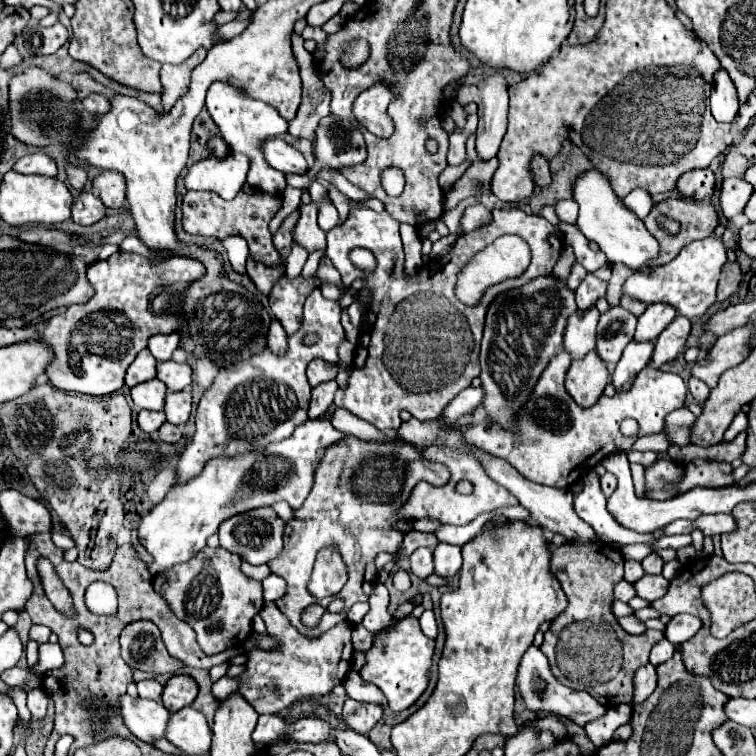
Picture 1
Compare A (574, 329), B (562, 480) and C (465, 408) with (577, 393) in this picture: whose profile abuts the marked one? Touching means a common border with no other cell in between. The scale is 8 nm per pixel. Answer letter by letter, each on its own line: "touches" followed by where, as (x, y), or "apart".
A: touches (585, 355)
B: touches (570, 394)
C: apart

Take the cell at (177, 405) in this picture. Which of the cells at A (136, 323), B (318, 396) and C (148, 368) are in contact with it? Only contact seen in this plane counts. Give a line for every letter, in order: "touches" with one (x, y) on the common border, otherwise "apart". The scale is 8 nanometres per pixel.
A: apart
B: apart
C: apart

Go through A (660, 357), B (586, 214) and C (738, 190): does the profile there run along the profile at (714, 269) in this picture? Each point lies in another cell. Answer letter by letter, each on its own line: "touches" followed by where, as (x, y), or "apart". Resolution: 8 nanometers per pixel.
A: touches (686, 317)
B: touches (643, 273)
C: apart

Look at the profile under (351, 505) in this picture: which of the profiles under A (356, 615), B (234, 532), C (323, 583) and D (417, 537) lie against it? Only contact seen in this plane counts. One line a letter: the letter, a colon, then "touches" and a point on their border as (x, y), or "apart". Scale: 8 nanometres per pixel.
A: touches (353, 605)
B: touches (282, 544)
C: touches (312, 572)
D: touches (400, 543)

